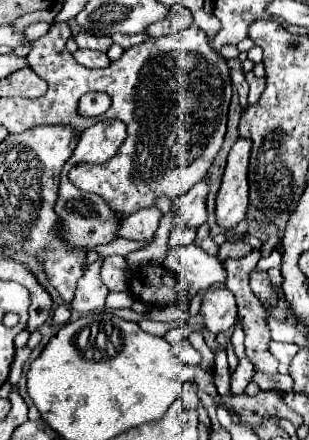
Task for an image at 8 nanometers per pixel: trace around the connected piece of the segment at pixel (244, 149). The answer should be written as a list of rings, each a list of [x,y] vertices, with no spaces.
[[[239,137],[233,149],[229,151],[223,181],[215,199],[215,219],[217,225],[223,229],[233,229],[241,219],[245,219],[249,203],[249,151],[251,141],[245,137]]]

